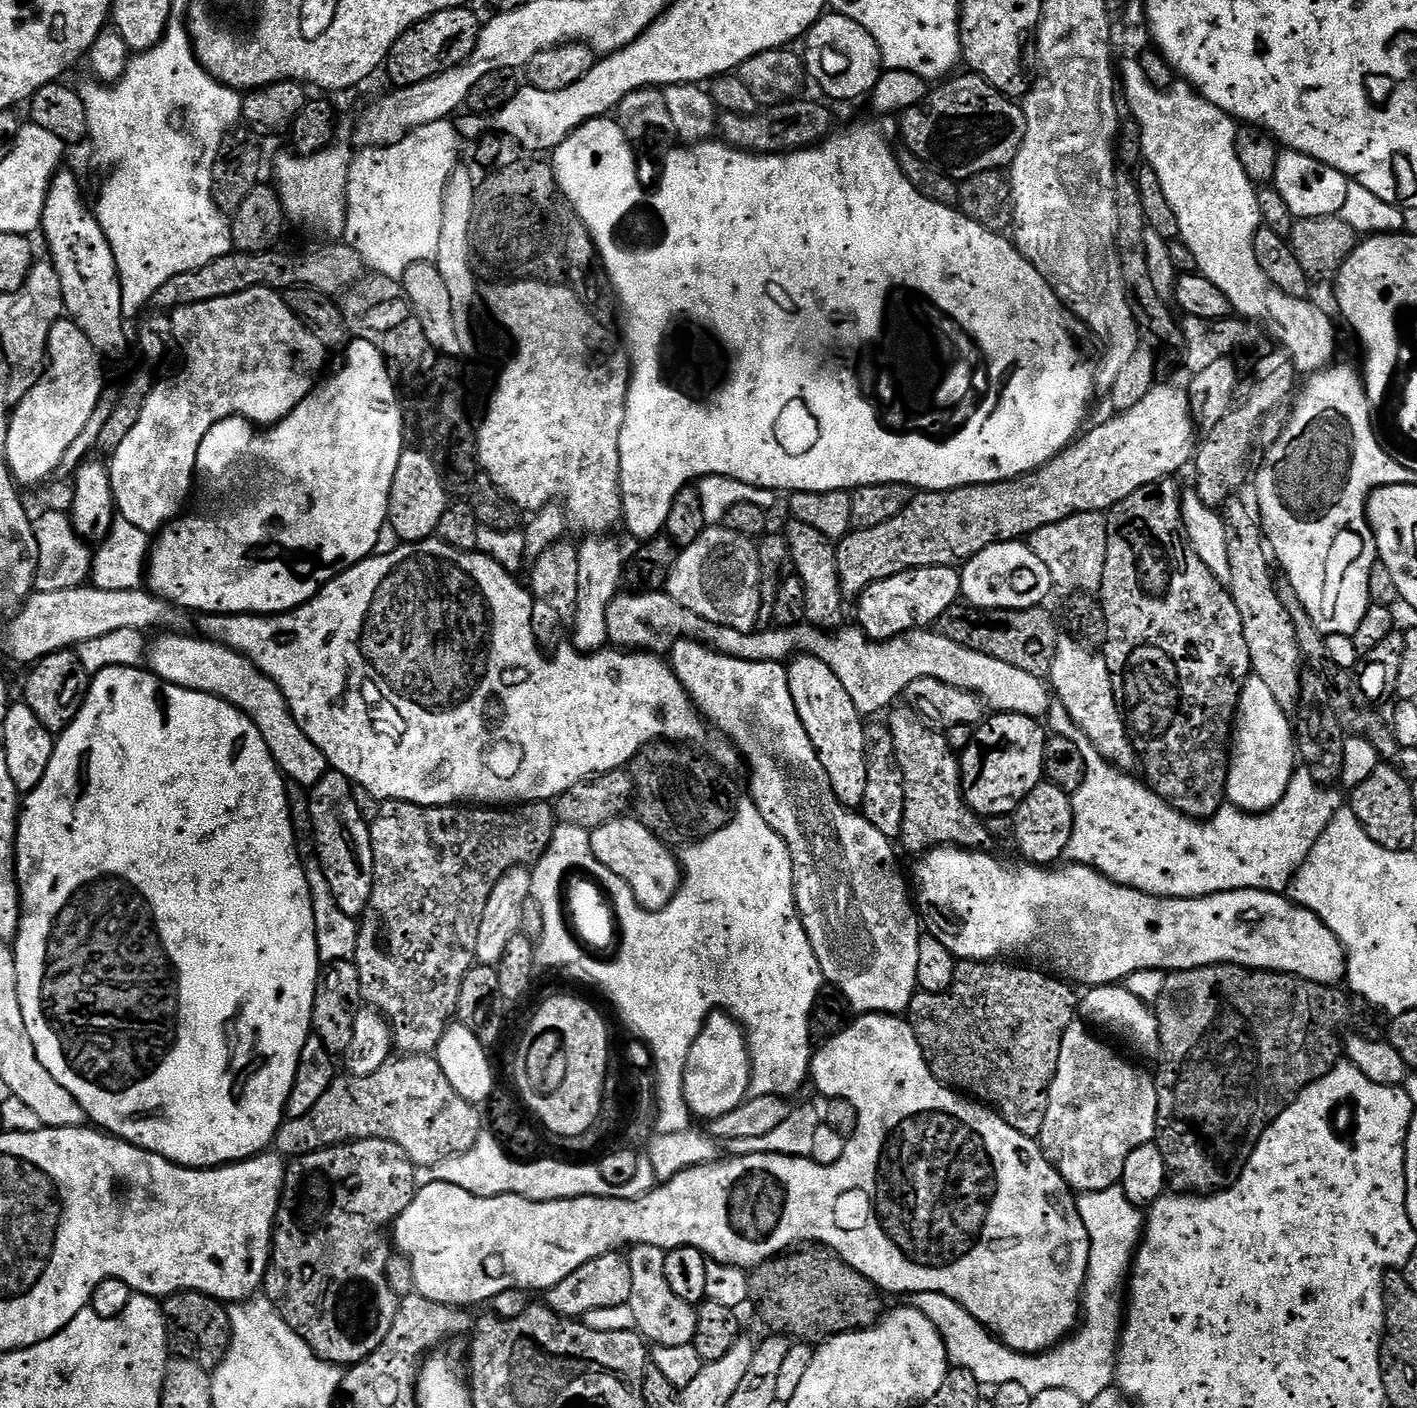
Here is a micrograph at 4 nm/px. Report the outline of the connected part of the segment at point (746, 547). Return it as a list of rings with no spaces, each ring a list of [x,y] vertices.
[[[710,526],[689,548],[677,555],[674,570],[668,575],[666,591],[686,610],[694,610],[702,618],[715,624],[721,624],[734,630],[751,632],[757,627],[756,619],[760,616],[760,550],[757,541],[751,536],[730,530],[723,526]]]

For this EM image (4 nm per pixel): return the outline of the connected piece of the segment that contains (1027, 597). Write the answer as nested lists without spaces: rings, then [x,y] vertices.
[[[1024,542],[992,544],[963,565],[960,572],[960,591],[973,608],[1034,608],[1045,603],[1053,588],[1050,570]]]

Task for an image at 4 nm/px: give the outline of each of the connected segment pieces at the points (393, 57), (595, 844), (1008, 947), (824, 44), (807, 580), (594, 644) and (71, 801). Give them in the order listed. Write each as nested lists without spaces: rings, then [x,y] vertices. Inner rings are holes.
[[[465,6],[436,12],[424,20],[419,20],[400,35],[398,42],[394,42],[394,46],[389,50],[386,61],[386,73],[388,72],[396,88],[409,88],[418,82],[426,82],[468,61],[470,54],[474,54],[478,46],[482,27],[482,20],[479,20],[470,8]]]
[[[635,818],[611,820],[602,826],[591,829],[590,832],[590,851],[598,858],[598,862],[602,866],[606,866],[606,870],[618,874],[618,878],[622,878],[622,882],[626,882],[630,886],[634,898],[651,912],[657,912],[659,908],[669,904],[680,888],[682,864],[677,857],[676,860],[672,857],[672,852],[668,848],[671,847],[660,837],[655,836],[642,821]]]
[[[941,846],[933,848],[923,857],[924,860],[916,868],[916,884],[914,880],[914,892],[920,895],[918,899],[918,912],[921,917],[926,921],[926,928],[931,935],[938,938],[938,942],[942,942],[946,946],[946,950],[950,950],[956,955],[957,961],[967,962],[970,960],[978,960],[981,962],[996,962],[1004,956],[1007,952],[1032,952],[1032,956],[1036,960],[1041,960],[1043,967],[1048,970],[1055,970],[1061,977],[1071,978],[1077,985],[1084,984],[1083,986],[1099,986],[1101,984],[1120,984],[1122,978],[1128,977],[1130,974],[1134,974],[1138,970],[1179,970],[1182,968],[1204,968],[1210,962],[1238,962],[1241,968],[1259,968],[1261,970],[1287,970],[1291,976],[1307,976],[1314,982],[1319,984],[1331,984],[1333,986],[1339,985],[1346,976],[1346,957],[1344,955],[1344,947],[1342,942],[1336,935],[1326,926],[1326,922],[1322,922],[1318,919],[1313,912],[1300,907],[1295,904],[1293,900],[1289,900],[1287,895],[1278,892],[1263,892],[1262,890],[1254,890],[1253,888],[1247,888],[1246,890],[1230,890],[1218,896],[1195,896],[1194,898],[1174,898],[1173,896],[1145,896],[1138,894],[1133,888],[1121,888],[1114,886],[1111,880],[1105,880],[1104,875],[1095,870],[1089,870],[1084,864],[1073,864],[1071,862],[1065,863],[1064,872],[1052,872],[1056,870],[1042,870],[1039,864],[1029,864],[1027,862],[1020,862],[1017,868],[1011,868],[1008,864],[1000,864],[1000,860],[996,856],[980,856],[984,854],[970,854],[969,849],[959,846]]]
[[[839,14],[821,16],[820,21],[803,37],[803,44],[802,59],[807,75],[822,86],[829,101],[867,97],[881,78],[882,61],[874,38],[850,18]]]
[[[789,519],[787,523],[786,535],[792,555],[794,575],[800,579],[802,586],[806,586],[805,621],[816,628],[839,629],[842,624],[839,620],[840,611],[844,608],[846,597],[840,585],[836,544],[830,538],[826,538],[826,534],[814,530],[814,526],[806,526],[806,522]]]
[[[588,534],[578,544],[578,610],[570,622],[571,647],[580,654],[596,654],[608,644],[606,610],[610,602],[621,595],[626,567],[626,556],[620,553],[620,544],[608,534]]]
[[[143,667],[107,668],[95,673],[88,685],[84,705],[72,719],[70,726],[55,737],[55,741],[56,749],[50,758],[50,766],[46,766],[46,774],[42,774],[42,782],[38,782],[36,789],[23,797],[16,825],[16,882],[20,886],[20,925],[14,937],[14,951],[18,970],[18,1002],[22,1002],[22,1018],[26,1018],[26,1030],[30,1034],[30,1042],[34,1042],[38,1062],[42,1062],[46,1070],[50,1070],[58,1086],[70,1090],[78,1106],[82,1106],[85,1117],[97,1129],[115,1136],[117,1140],[125,1140],[127,1144],[145,1148],[147,1152],[158,1154],[182,1168],[219,1168],[225,1164],[234,1164],[237,1160],[251,1160],[252,1157],[261,1155],[267,1149],[264,1148],[267,1144],[269,1147],[275,1141],[276,1134],[286,1119],[284,1107],[294,1086],[298,1058],[302,1054],[302,1046],[306,1046],[306,1038],[313,1035],[314,994],[322,967],[314,934],[312,895],[304,873],[305,861],[296,849],[296,835],[288,809],[286,777],[274,762],[258,726],[254,726],[254,722],[250,722],[246,714],[216,696],[166,684],[151,670]]]

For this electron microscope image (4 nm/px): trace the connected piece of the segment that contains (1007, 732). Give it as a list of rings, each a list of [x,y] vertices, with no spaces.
[[[1002,712],[987,717],[973,731],[970,746],[959,757],[964,801],[981,818],[1015,813],[1017,806],[1044,779],[1046,728],[1039,719]]]

